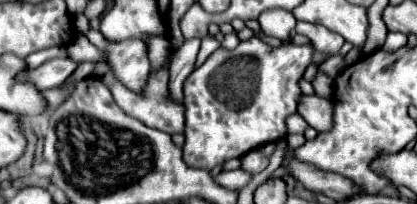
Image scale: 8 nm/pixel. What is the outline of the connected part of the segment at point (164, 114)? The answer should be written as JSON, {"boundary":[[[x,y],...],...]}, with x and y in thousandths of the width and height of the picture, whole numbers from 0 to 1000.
{"boundary":[[[403,265],[398,324],[388,324],[379,343],[360,343],[360,382],[350,392],[350,441],[341,441],[341,461],[321,461],[317,441],[302,441],[302,422],[293,422],[293,402],[283,402],[283,382],[273,382],[273,363],[259,333],[254,304],[230,304],[225,343],[221,343],[221,373],[245,382],[245,402],[254,402],[254,422],[264,422],[264,451],[273,461],[278,510],[302,559],[312,559],[326,588],[336,588],[341,608],[350,608],[360,627],[379,627],[398,657],[432,657],[441,637],[441,520],[432,500],[422,500],[408,471],[408,441],[403,441],[403,333],[408,333],[403,314],[408,314],[408,284],[412,284],[412,265]]]}

